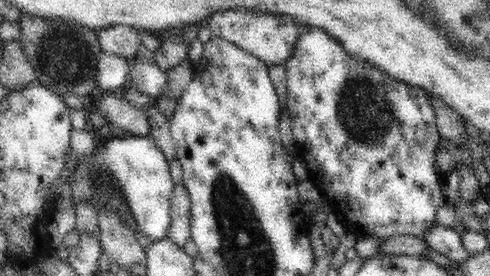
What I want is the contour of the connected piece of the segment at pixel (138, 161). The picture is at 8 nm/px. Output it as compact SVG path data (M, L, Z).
M116 133L88 154L84 163L88 165L92 185L106 180L122 194L136 221L137 230L152 241L168 238L170 203L175 184L171 179L168 158L150 136Z

